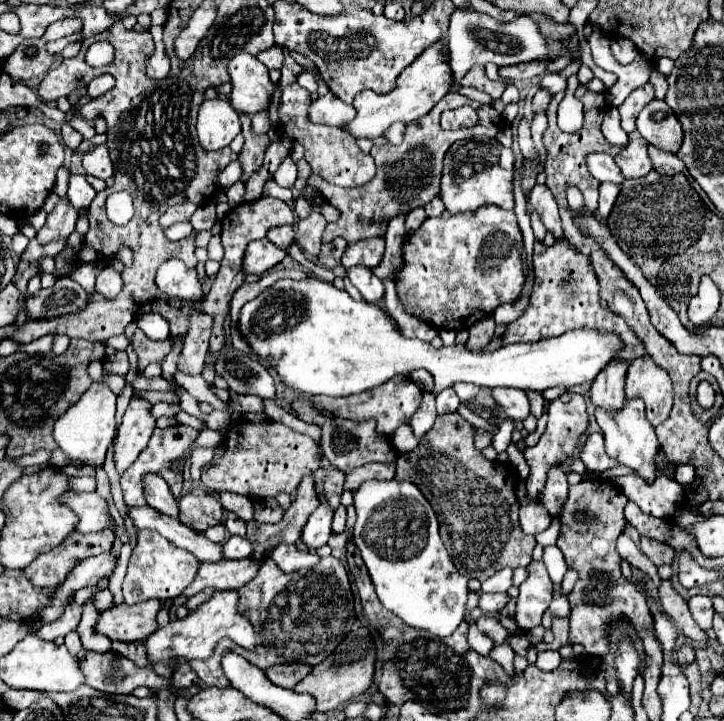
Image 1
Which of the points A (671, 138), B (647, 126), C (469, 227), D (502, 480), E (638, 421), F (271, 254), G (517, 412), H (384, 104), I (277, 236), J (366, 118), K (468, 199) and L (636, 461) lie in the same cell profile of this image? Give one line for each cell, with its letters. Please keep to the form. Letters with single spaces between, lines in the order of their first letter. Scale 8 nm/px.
A B
C
D
E L
F
G
H J
I
K

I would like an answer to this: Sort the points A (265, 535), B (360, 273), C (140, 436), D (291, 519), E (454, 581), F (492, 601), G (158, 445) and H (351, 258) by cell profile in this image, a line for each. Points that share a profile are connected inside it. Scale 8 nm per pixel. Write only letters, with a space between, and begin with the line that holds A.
A D
B
C
E
F
G
H

